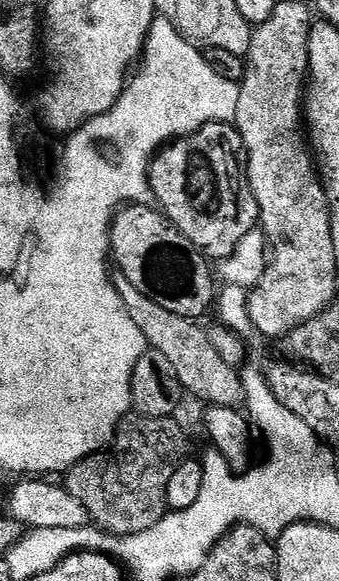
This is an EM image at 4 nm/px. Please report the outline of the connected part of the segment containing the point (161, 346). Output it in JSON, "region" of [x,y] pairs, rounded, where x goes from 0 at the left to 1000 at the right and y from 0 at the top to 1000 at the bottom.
{"region":[[[348,466],[330,470],[330,485],[348,508],[360,508],[372,535],[383,535],[383,549],[395,549],[395,558],[407,561],[407,570],[419,570],[440,596],[457,606],[490,611],[513,639],[525,639],[525,652],[546,678],[566,682],[569,676],[584,688],[614,690],[617,699],[652,697],[693,704],[717,692],[720,663],[708,656],[705,640],[643,611],[611,571],[599,565],[590,568],[569,547],[513,542],[513,535],[490,535],[490,528],[466,528],[454,515],[431,515],[431,508],[419,508],[419,501],[407,501],[407,494],[395,494],[383,480]]]}

